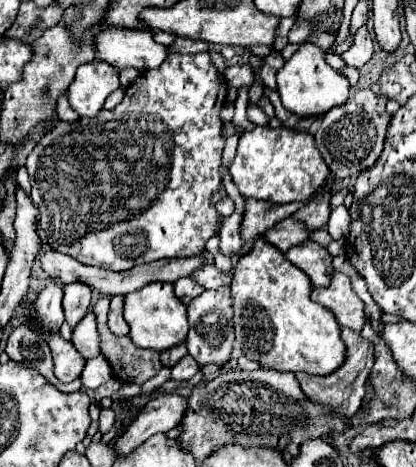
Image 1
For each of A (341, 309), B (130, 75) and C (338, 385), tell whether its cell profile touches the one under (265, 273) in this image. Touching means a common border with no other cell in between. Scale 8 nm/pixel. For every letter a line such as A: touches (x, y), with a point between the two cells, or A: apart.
A: touches (323, 306)
B: apart
C: touches (336, 369)

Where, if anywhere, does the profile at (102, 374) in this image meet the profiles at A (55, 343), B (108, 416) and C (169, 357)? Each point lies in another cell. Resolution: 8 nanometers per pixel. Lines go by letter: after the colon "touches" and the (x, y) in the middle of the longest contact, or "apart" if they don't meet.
A: touches (83, 368)
B: apart
C: apart

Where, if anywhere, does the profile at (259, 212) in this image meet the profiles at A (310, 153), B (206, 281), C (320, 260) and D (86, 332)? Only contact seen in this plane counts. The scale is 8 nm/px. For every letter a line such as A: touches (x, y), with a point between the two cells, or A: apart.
A: touches (277, 203)
B: apart
C: apart
D: apart

